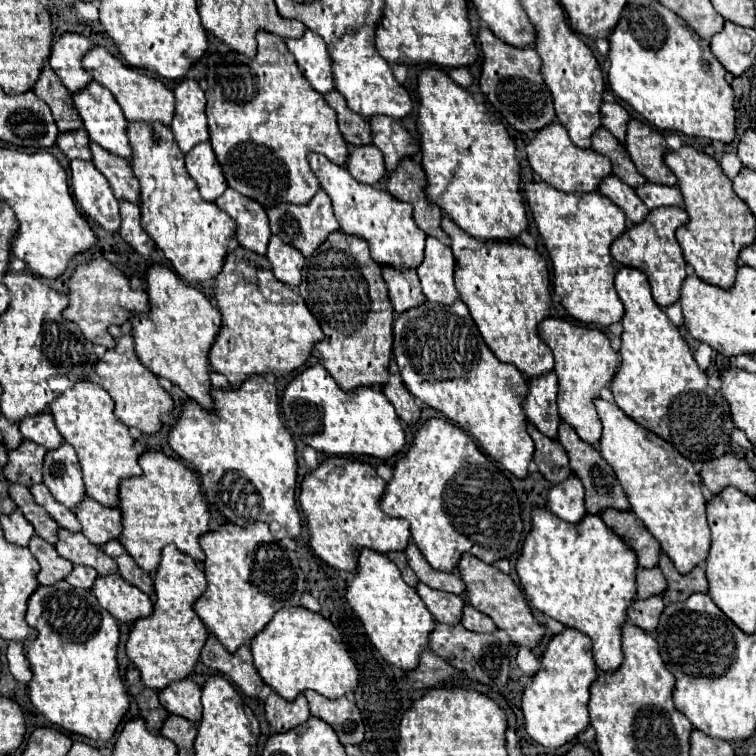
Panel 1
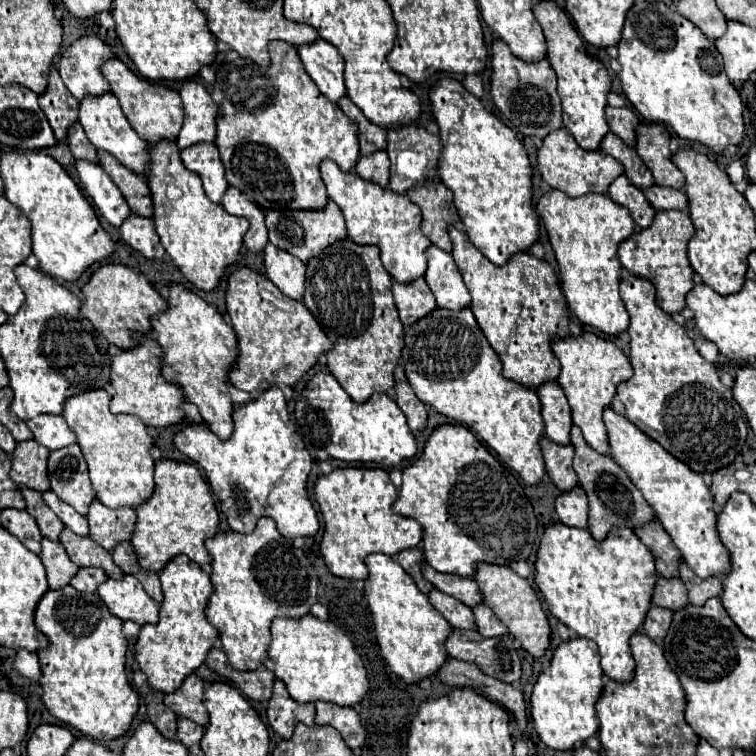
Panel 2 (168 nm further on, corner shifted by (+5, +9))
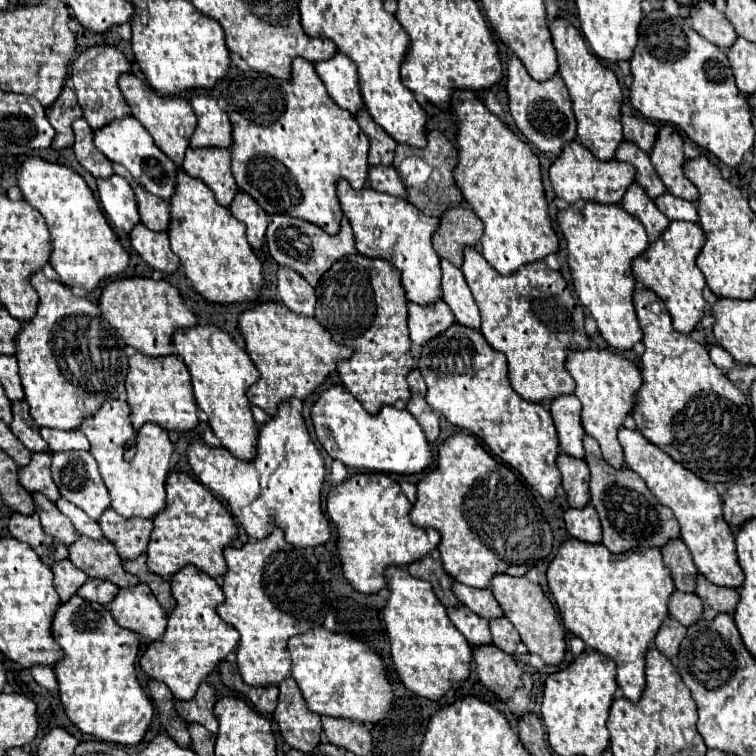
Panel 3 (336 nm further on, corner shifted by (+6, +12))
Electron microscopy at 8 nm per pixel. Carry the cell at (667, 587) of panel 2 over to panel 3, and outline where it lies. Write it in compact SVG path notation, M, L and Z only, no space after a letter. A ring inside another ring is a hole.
M674 592L670 598L670 616L678 620L682 626L694 624L702 614L702 600L698 600L696 594L684 594L684 592Z

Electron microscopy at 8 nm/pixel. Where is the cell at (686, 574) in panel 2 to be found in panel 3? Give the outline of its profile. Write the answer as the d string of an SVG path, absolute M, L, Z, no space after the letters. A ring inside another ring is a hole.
M698 576L696 594L704 604L704 618L714 620L716 612L734 614L734 604L738 604L738 592L734 588L722 588L708 582L704 576Z

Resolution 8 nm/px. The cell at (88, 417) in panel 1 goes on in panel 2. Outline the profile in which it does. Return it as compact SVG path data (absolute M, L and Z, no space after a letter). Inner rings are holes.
M105 389L95 391L83 391L71 399L65 401L61 417L67 421L71 431L77 435L77 445L83 451L83 457L89 467L89 479L95 489L97 499L107 507L137 507L147 499L153 491L153 457L149 455L149 447L153 445L153 439L147 435L147 429L139 417L133 415L113 415L109 411L109 399L111 395Z

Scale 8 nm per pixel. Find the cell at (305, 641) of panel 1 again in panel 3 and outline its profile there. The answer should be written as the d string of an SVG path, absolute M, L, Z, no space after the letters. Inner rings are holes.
M314 628L288 640L292 654L292 676L312 712L330 718L346 718L360 724L378 724L392 708L394 692L382 658L350 634Z

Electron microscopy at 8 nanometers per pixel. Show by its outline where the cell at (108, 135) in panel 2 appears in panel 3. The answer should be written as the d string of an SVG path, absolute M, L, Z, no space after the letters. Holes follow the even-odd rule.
M130 116L124 120L114 120L108 126L104 126L102 130L96 130L94 144L108 160L128 168L130 174L134 176L134 180L138 184L142 184L142 188L146 188L150 194L154 194L162 200L170 200L170 196L174 196L178 166L162 154L162 150L154 144L152 136L146 132L146 128L136 118Z

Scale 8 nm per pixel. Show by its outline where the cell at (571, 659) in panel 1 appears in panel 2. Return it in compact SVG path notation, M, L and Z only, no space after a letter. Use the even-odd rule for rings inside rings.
M573 637L561 641L555 647L549 669L537 677L531 695L531 723L539 739L551 749L573 749L587 737L593 737L599 729L595 715L595 701L603 689L603 671L599 665L599 653L585 637Z

